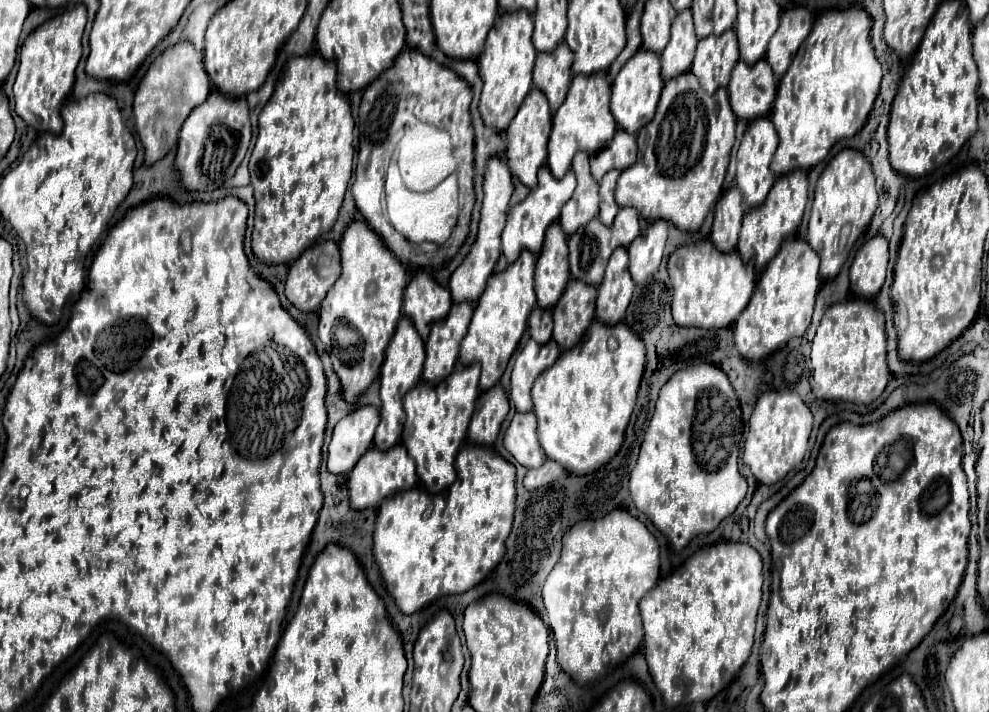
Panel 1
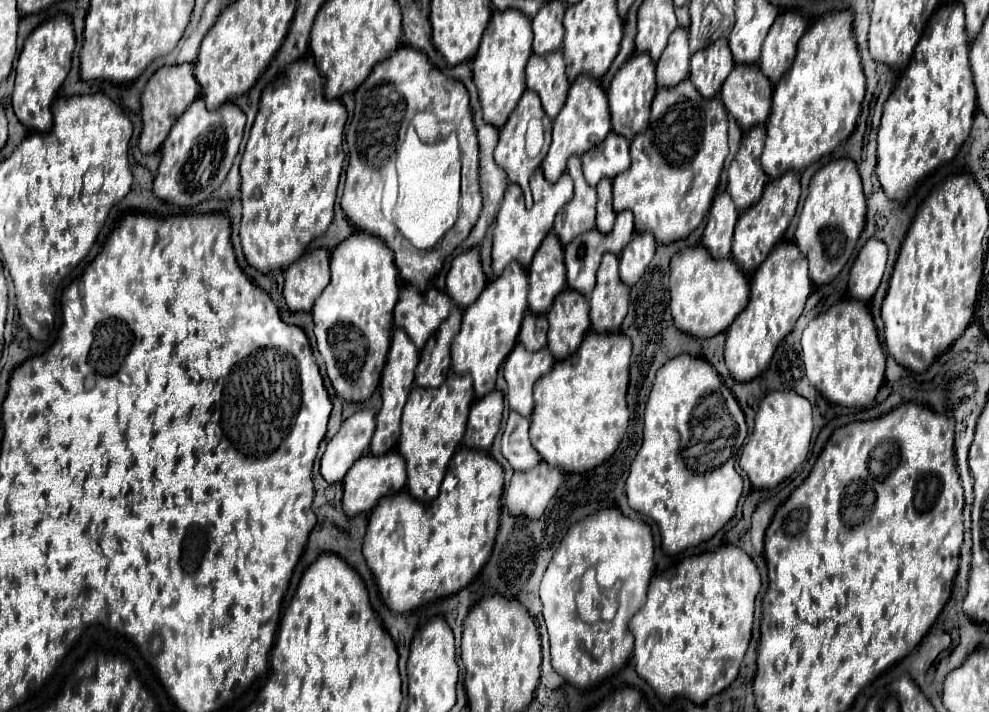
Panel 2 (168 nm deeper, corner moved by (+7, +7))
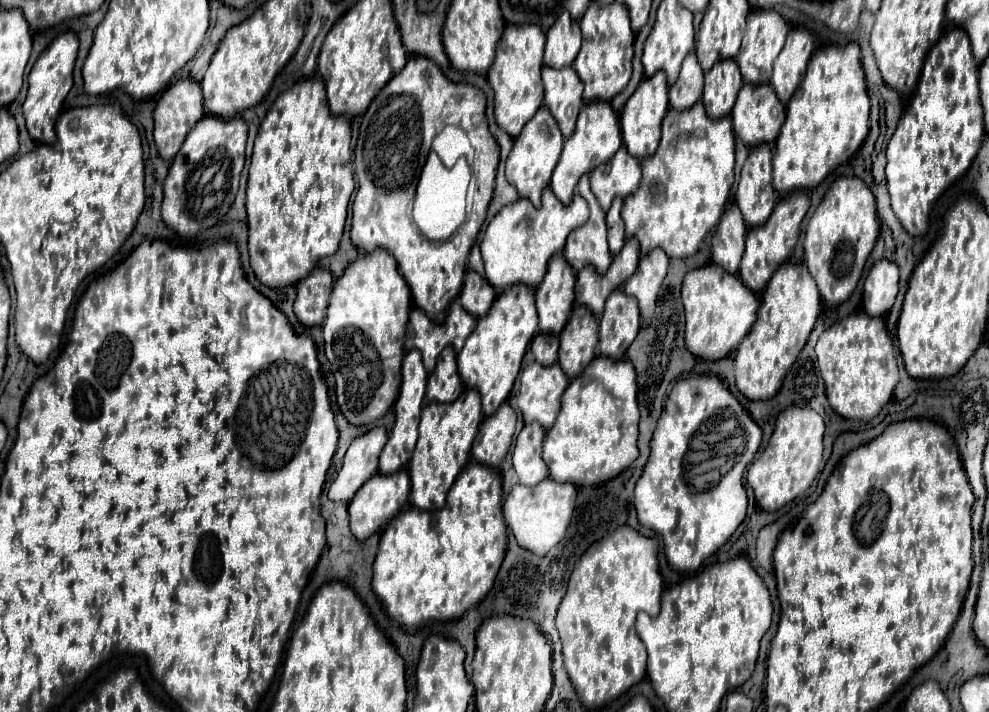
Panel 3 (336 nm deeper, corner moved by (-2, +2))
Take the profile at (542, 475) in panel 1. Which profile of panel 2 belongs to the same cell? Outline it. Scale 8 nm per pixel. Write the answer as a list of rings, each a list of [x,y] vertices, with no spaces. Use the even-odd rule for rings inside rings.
[[[544,461],[532,471],[514,473],[504,493],[504,507],[508,509],[508,515],[540,519],[548,501],[556,495],[562,481],[562,471],[548,467],[548,463]]]

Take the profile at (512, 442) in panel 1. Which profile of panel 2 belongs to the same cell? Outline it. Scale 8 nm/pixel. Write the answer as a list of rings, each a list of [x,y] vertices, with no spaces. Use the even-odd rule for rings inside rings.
[[[510,411],[502,433],[502,455],[514,471],[530,471],[542,459],[528,439],[530,419],[516,411]]]

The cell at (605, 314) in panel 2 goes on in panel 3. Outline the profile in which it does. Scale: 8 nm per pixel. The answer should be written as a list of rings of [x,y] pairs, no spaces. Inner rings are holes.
[[[615,288],[607,302],[599,322],[599,354],[611,360],[625,356],[629,344],[637,336],[641,326],[641,314],[637,300],[627,298],[621,288]]]

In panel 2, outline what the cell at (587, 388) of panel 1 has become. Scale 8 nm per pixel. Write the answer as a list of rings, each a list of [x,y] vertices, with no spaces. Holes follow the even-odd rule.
[[[588,333],[584,337],[584,343],[580,345],[580,351],[576,351],[576,355],[570,355],[568,359],[564,359],[564,363],[556,363],[552,367],[552,371],[548,375],[544,375],[544,379],[538,379],[536,387],[534,387],[534,413],[532,413],[532,425],[530,425],[530,441],[534,445],[534,449],[540,453],[542,461],[546,461],[550,467],[558,467],[560,471],[566,473],[584,473],[590,471],[598,465],[602,465],[620,445],[622,435],[628,427],[628,407],[626,407],[626,389],[628,389],[628,363],[630,363],[630,351],[632,345],[628,343],[628,339],[624,339],[624,335],[596,335],[596,333]]]

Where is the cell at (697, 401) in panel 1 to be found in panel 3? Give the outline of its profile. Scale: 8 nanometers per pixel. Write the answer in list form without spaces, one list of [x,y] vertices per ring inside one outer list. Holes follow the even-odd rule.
[[[695,374],[673,386],[653,432],[651,456],[635,486],[637,518],[643,526],[661,534],[671,568],[695,572],[703,560],[717,552],[745,520],[747,492],[743,486],[743,472],[759,450],[761,436],[761,428],[753,424],[753,418],[745,408],[741,408],[739,400],[725,388],[721,378]]]

